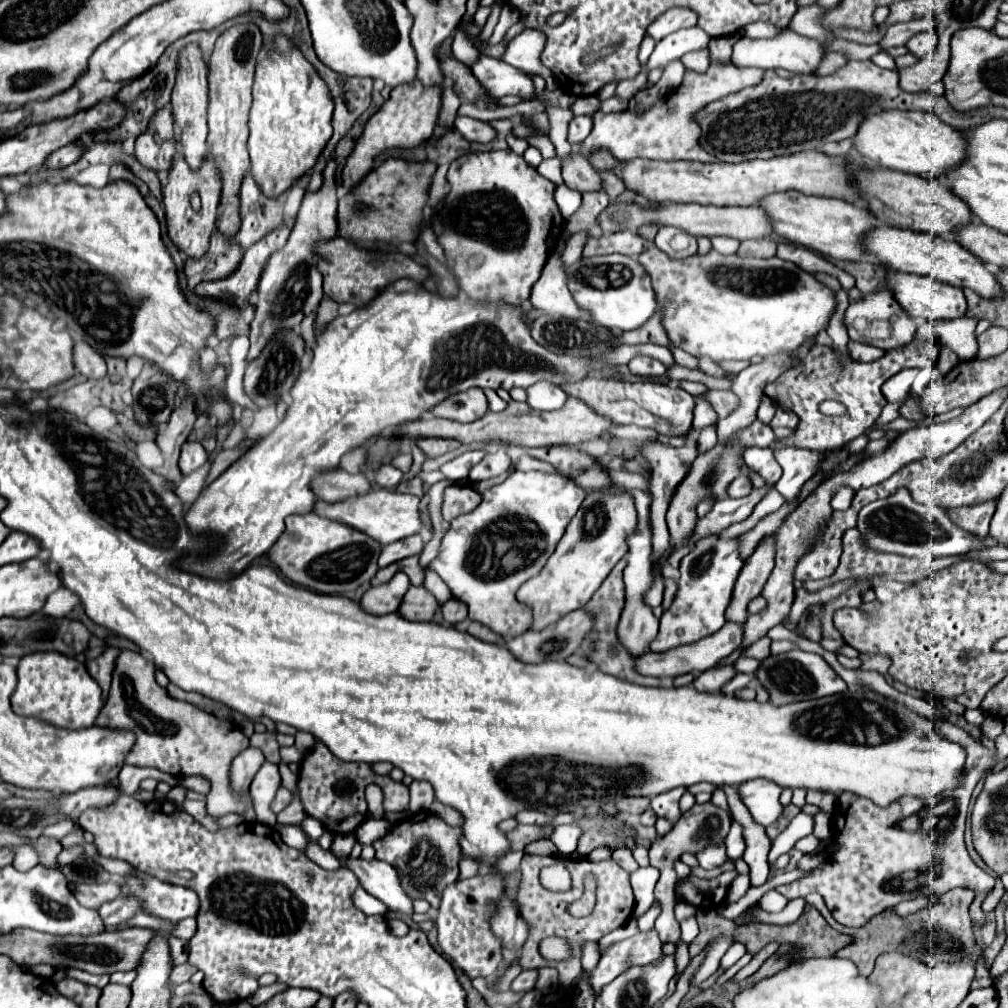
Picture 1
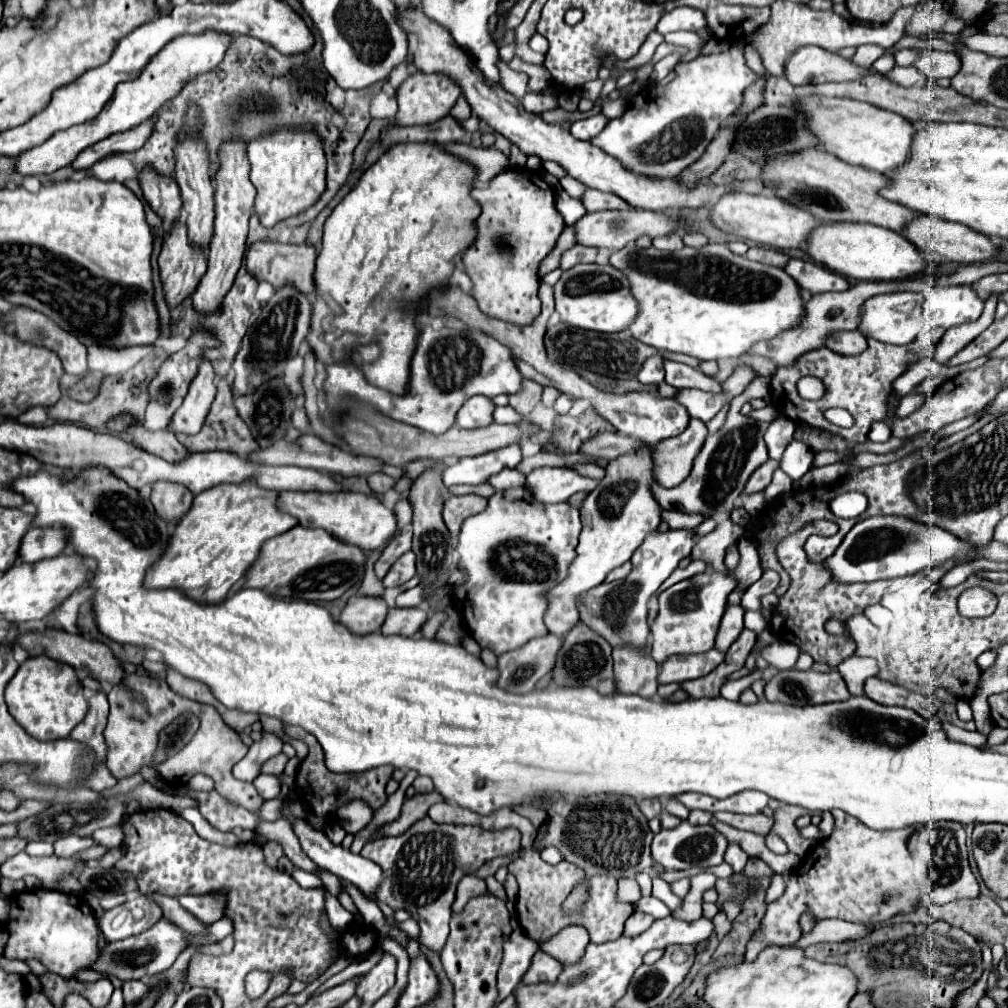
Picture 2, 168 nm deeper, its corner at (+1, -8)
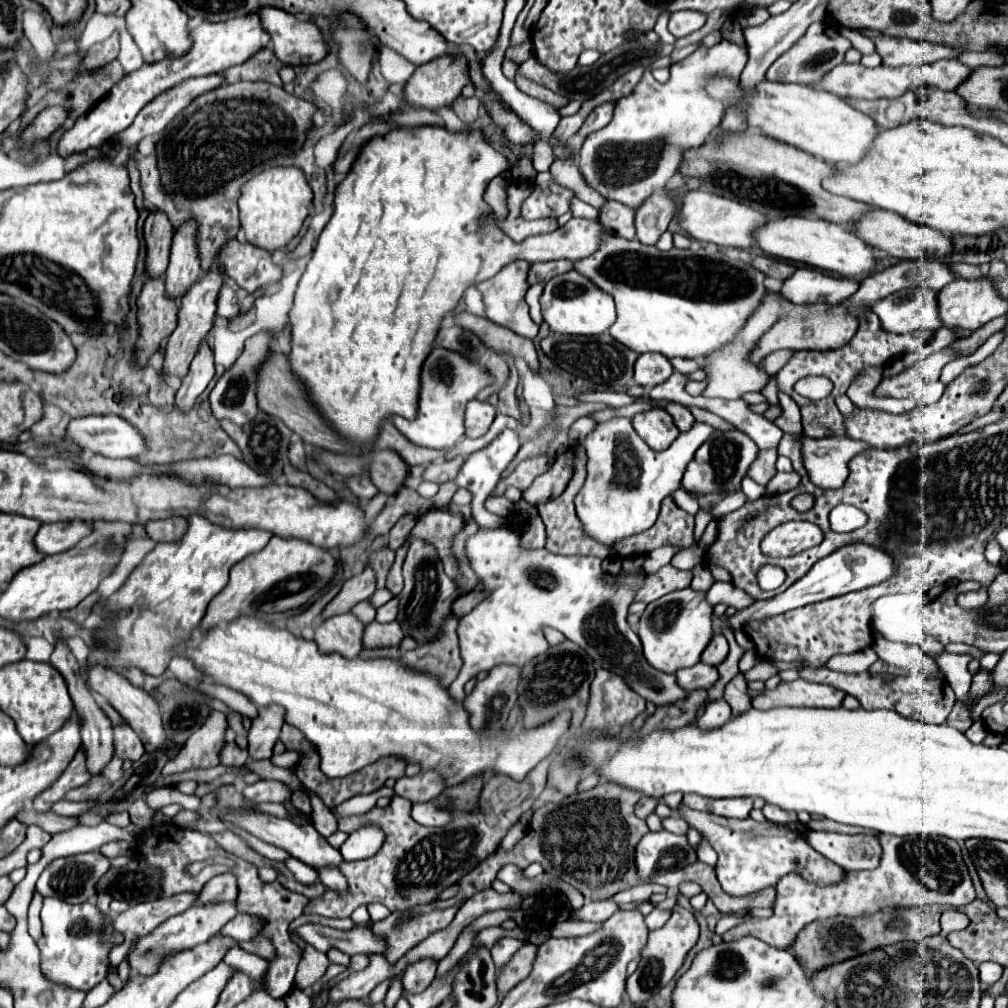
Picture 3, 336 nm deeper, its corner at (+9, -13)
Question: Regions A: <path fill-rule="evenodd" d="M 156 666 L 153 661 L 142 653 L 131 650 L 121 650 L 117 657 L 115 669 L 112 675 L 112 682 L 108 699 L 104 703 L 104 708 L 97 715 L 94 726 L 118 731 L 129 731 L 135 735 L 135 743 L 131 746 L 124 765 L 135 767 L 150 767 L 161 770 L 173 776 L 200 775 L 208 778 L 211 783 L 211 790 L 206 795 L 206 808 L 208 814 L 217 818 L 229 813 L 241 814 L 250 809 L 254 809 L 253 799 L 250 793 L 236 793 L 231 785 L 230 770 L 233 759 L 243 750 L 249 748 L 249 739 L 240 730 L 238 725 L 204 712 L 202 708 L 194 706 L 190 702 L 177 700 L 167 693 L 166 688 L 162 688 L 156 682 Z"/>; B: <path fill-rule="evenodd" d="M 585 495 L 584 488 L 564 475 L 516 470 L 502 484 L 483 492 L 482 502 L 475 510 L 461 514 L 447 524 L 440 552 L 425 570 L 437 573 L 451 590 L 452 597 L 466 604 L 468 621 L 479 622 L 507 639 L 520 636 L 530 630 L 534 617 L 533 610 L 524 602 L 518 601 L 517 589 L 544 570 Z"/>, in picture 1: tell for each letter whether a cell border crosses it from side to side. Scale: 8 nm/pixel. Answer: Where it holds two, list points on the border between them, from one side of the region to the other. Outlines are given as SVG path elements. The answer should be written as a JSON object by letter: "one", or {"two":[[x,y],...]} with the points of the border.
{"A":"one","B":"one"}

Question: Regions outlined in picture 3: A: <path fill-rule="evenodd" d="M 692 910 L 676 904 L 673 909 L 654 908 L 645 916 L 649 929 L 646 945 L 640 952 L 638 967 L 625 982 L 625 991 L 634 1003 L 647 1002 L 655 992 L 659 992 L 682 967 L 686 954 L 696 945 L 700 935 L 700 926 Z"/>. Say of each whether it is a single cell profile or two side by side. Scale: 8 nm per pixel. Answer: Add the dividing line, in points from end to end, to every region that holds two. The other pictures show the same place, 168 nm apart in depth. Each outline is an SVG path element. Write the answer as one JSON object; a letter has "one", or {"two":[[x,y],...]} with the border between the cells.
{"A":{"two":[[673,909],[669,918],[660,928],[649,930]]}}

